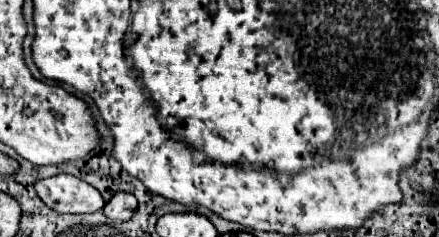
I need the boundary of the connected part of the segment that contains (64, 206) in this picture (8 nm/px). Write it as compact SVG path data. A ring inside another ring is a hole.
M69 174L39 180L35 190L51 210L61 214L89 214L105 206L105 200L93 186Z

